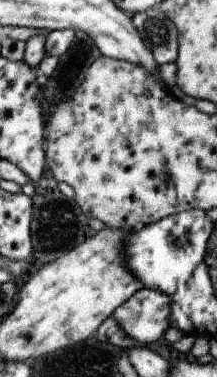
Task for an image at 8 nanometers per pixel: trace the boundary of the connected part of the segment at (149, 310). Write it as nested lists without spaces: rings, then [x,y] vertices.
[[[141,289],[118,305],[110,317],[136,343],[162,339],[170,323],[170,299],[160,291]]]

